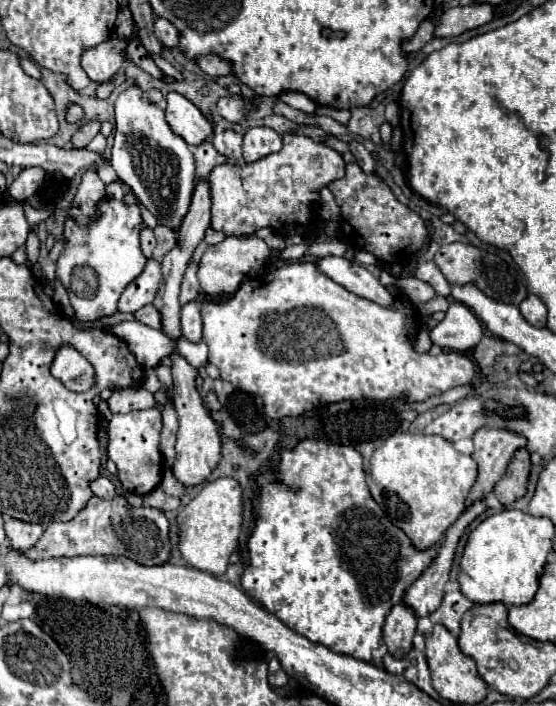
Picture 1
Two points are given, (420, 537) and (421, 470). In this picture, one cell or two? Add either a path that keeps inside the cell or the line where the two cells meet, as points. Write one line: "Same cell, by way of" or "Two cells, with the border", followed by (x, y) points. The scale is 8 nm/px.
Same cell, by way of (418, 476)

